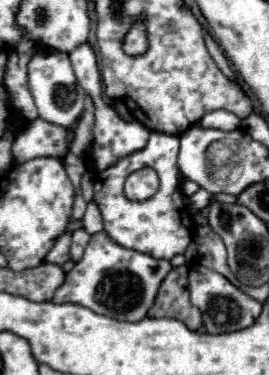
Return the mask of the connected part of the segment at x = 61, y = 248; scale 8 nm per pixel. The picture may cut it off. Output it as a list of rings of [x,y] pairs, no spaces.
[[[65,232],[59,240],[57,240],[57,244],[51,248],[51,252],[45,256],[45,262],[49,262],[49,264],[65,264],[67,260],[69,260],[69,244],[71,244],[71,234],[69,232]]]

